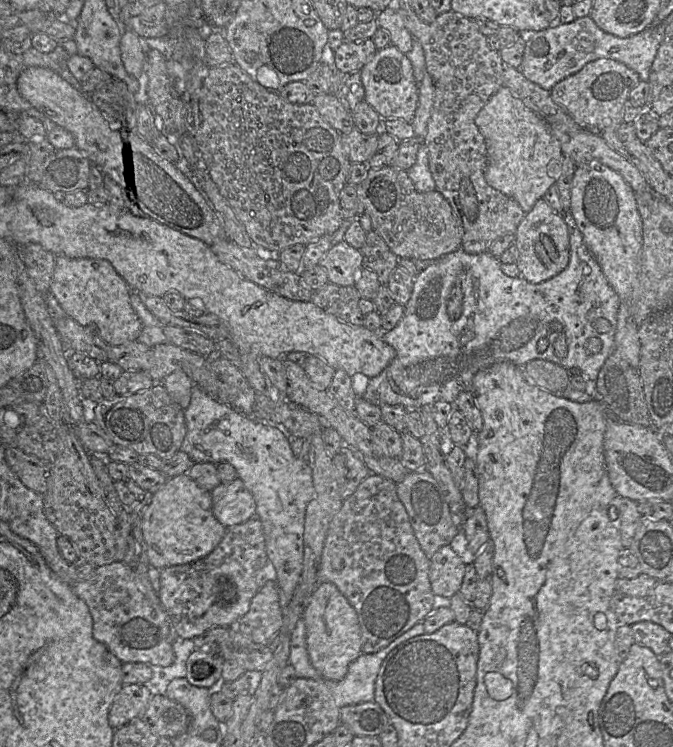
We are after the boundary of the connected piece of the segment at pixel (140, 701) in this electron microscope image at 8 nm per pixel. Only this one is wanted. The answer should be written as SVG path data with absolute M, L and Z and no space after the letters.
M123 684L109 709L110 726L118 729L132 719L141 717L151 696L152 690L145 684Z

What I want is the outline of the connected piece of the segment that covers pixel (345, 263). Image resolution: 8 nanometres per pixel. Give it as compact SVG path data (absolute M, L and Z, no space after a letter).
M341 241L328 250L319 265L326 270L330 283L354 286L363 267L363 255L346 241Z

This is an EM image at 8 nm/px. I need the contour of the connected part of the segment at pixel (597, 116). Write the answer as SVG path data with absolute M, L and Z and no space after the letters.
M600 58L558 82L551 90L551 97L582 128L601 132L624 122L623 112L629 94L640 81L639 75L625 64Z

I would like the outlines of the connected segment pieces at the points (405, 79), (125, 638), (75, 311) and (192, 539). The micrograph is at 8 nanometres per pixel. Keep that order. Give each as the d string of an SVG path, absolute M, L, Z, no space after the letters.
M390 44L377 50L359 73L365 89L364 100L381 119L405 120L412 123L418 107L419 89L414 78L412 63L407 55Z
M116 560L110 564L95 567L87 579L70 586L73 592L89 608L93 618L93 638L105 644L122 663L146 663L153 666L167 667L174 662L173 642L175 637L178 636L175 636L170 618L162 604L152 604L142 592L133 569Z
M56 256L50 292L68 317L94 331L107 345L121 346L137 341L142 323L131 306L131 288L110 262Z
M187 473L167 478L165 483L159 489L149 494L148 502L145 505L142 505L137 509L130 509L130 513L132 517L132 531L133 531L133 515L136 515L140 520L142 538L144 540L144 543L146 544L148 563L151 566L156 567L160 570L169 566L191 563L207 556L217 547L217 545L220 543L220 541L222 540L227 531L227 528L223 526L213 514L212 499L210 492L201 488L191 477L188 476Z

